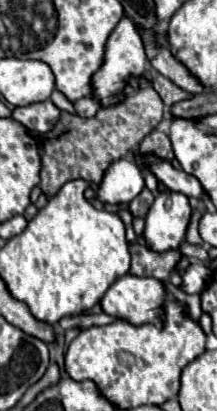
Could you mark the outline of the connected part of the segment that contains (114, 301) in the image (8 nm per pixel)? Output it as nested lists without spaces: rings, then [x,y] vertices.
[[[128,273],[110,285],[100,299],[100,307],[116,319],[128,319],[134,325],[154,323],[160,327],[164,299],[166,287],[158,279]]]

